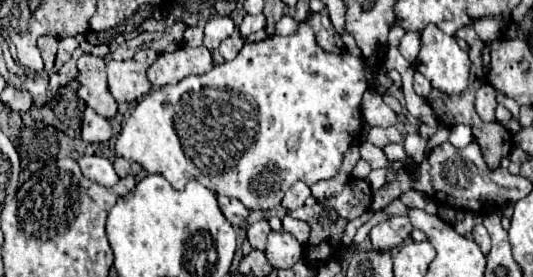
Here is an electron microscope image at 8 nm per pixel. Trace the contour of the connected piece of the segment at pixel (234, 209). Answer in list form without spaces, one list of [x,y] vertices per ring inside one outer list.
[[[217,196],[217,200],[219,200],[221,212],[225,214],[225,218],[227,218],[233,226],[239,226],[239,224],[243,224],[243,222],[247,220],[247,216],[249,216],[251,210],[245,208],[239,200],[229,198],[229,196]]]

